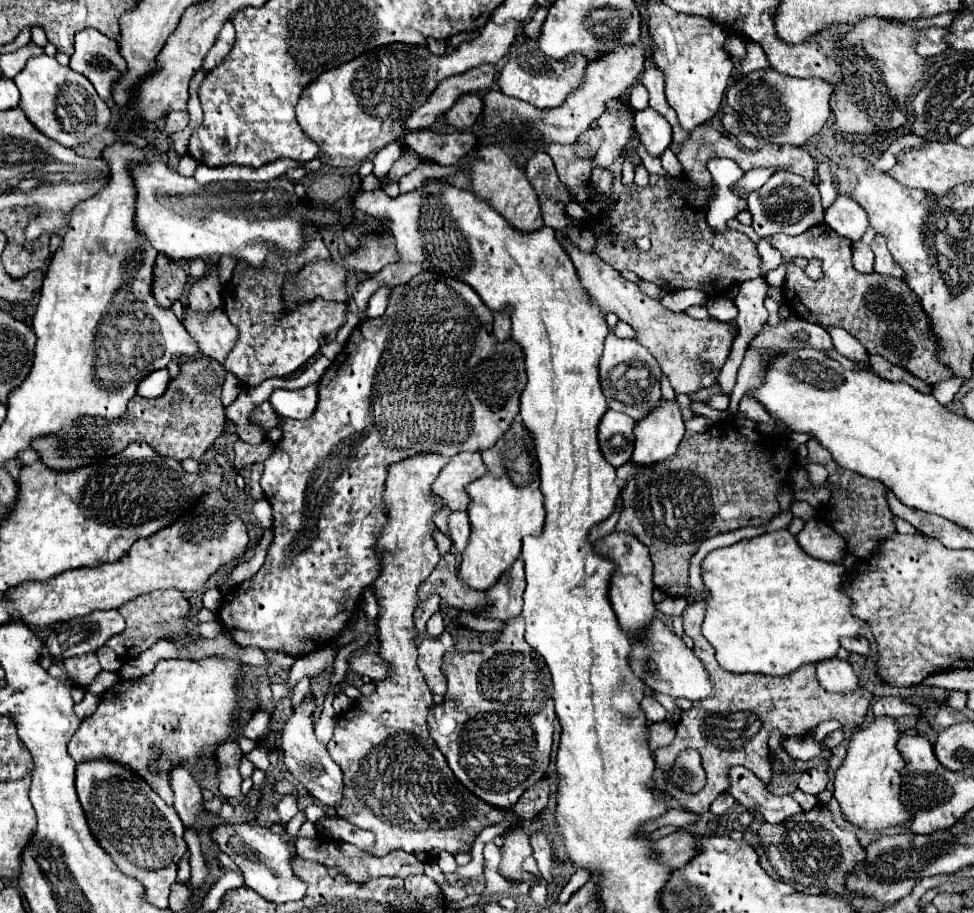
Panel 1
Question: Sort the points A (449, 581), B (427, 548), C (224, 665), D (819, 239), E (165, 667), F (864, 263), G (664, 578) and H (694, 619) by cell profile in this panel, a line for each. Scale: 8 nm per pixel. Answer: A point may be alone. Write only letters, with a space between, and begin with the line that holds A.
A
B
C E
D
F
G
H

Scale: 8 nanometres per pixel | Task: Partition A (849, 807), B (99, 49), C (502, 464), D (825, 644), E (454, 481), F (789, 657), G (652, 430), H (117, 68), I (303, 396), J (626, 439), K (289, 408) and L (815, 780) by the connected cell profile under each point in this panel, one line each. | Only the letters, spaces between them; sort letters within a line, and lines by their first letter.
A
B H
C
D F
E
G
I K
J
L

